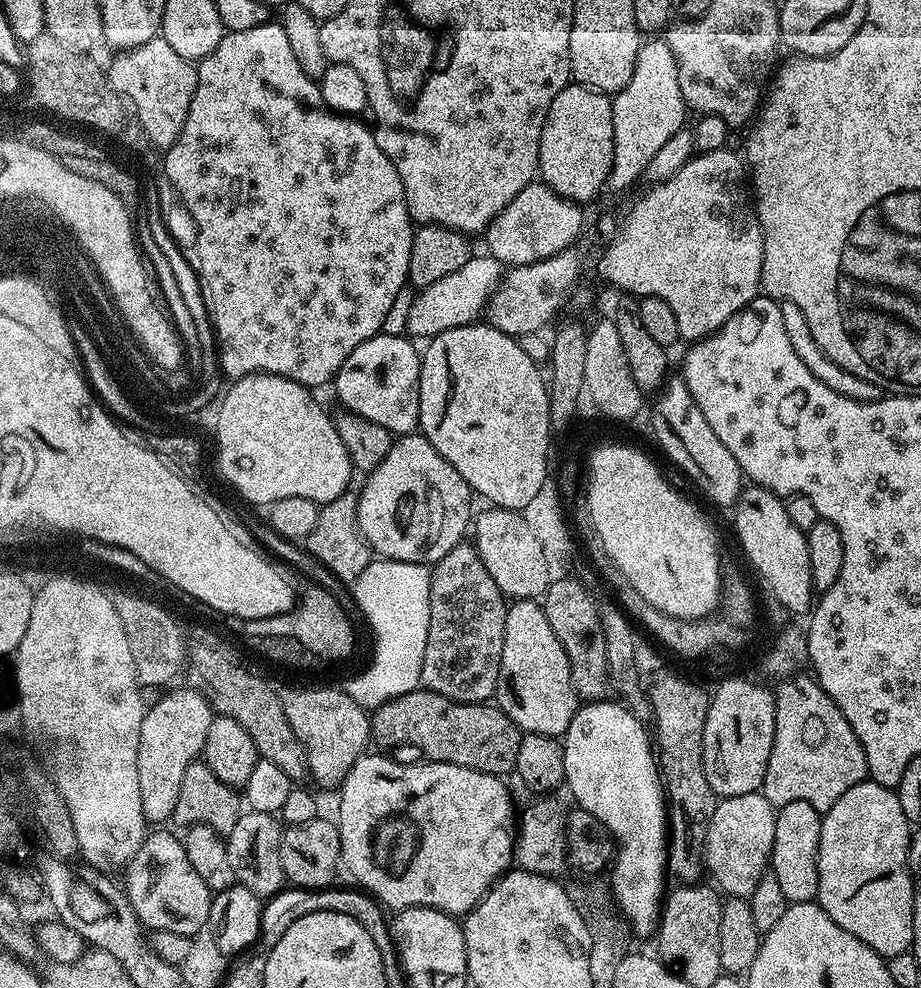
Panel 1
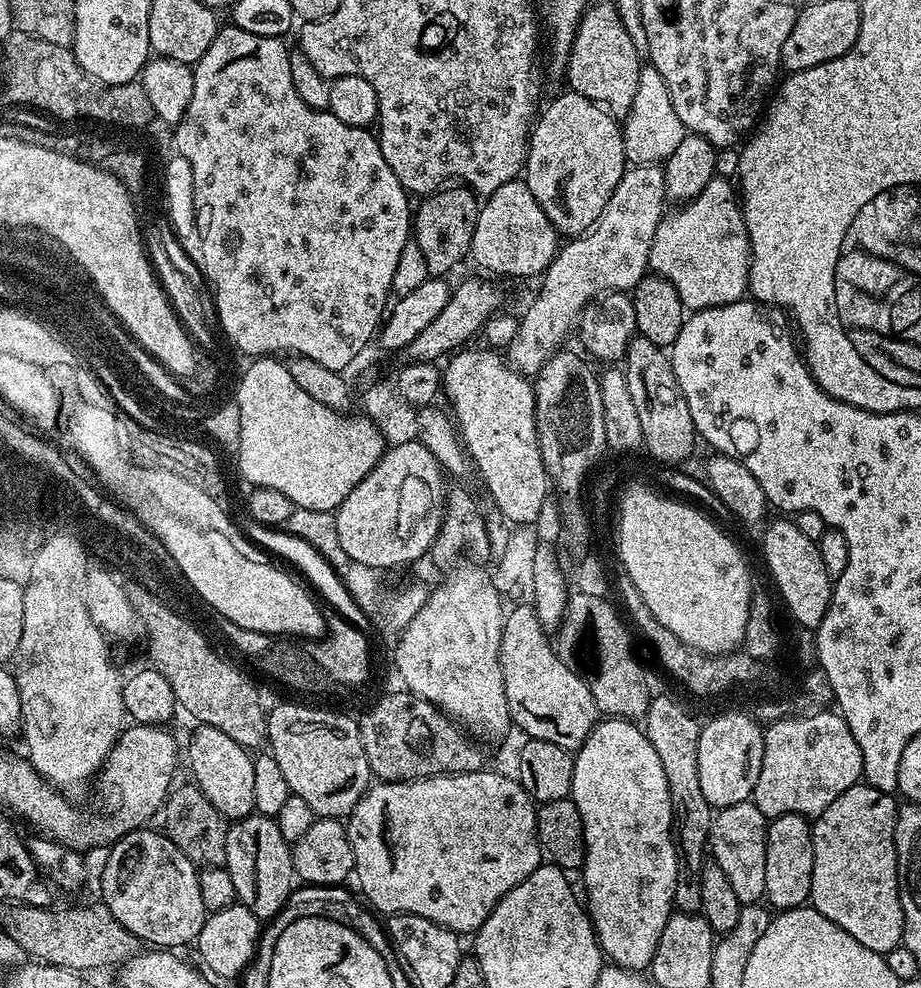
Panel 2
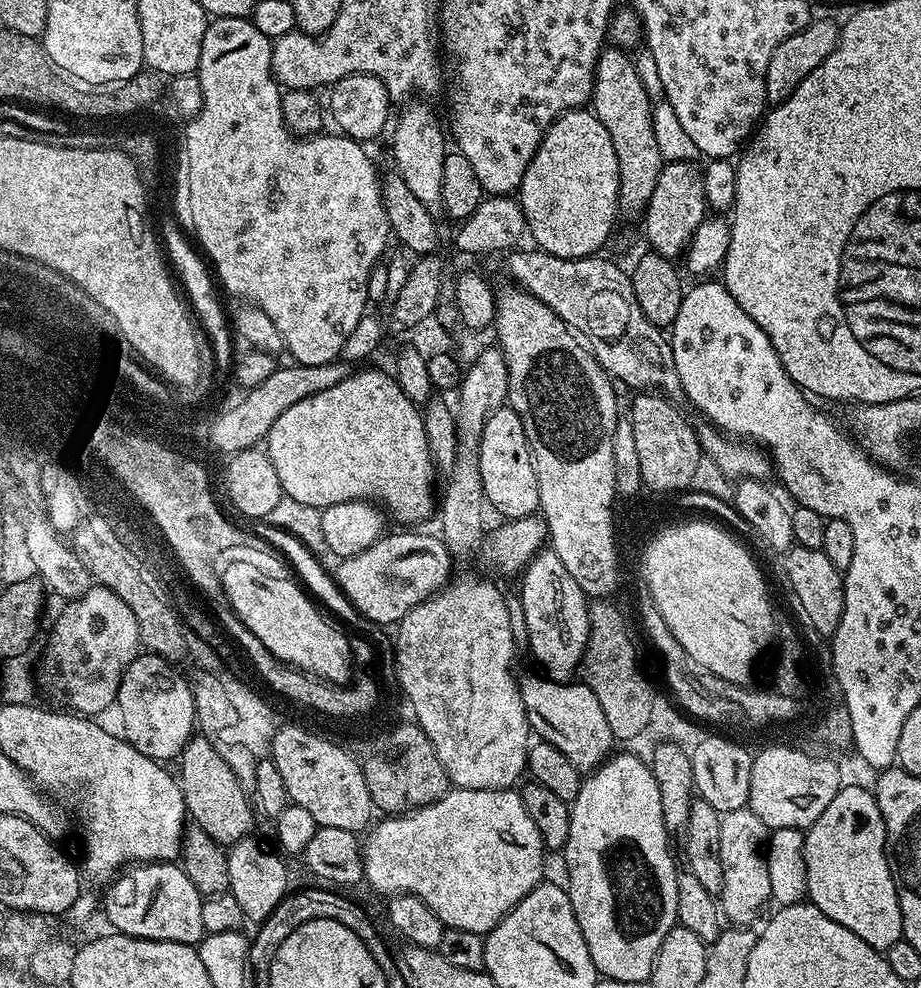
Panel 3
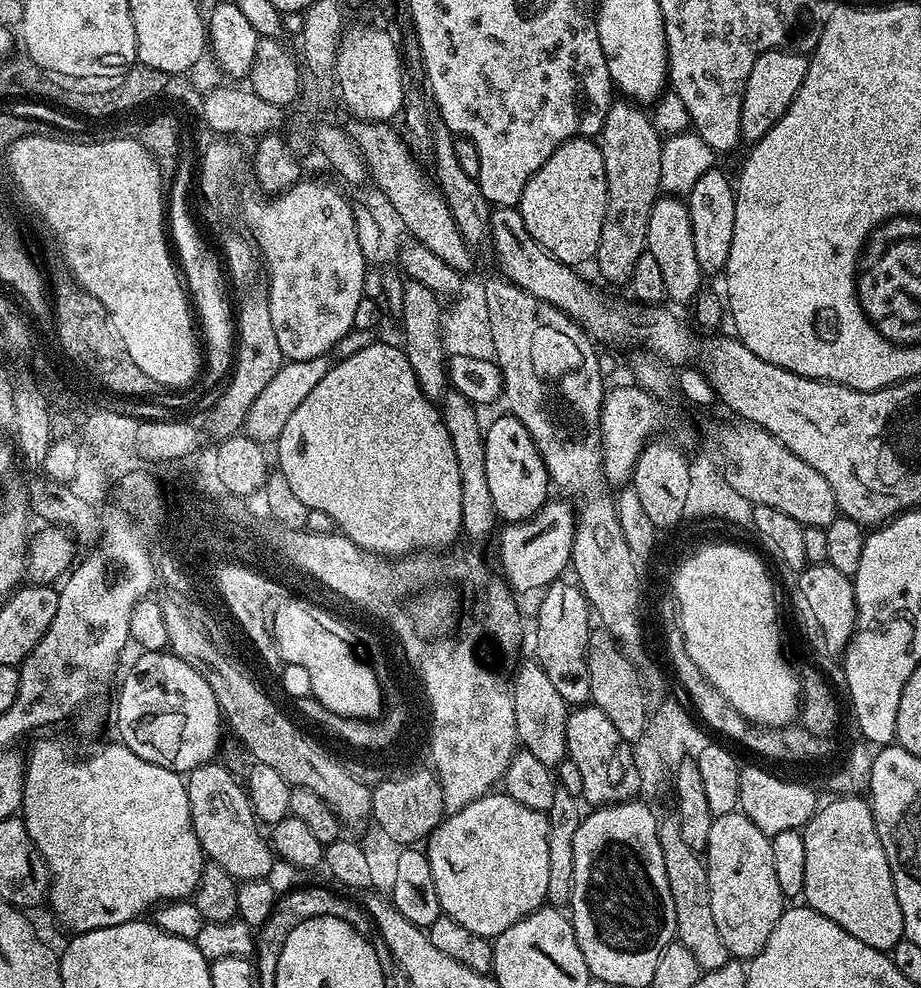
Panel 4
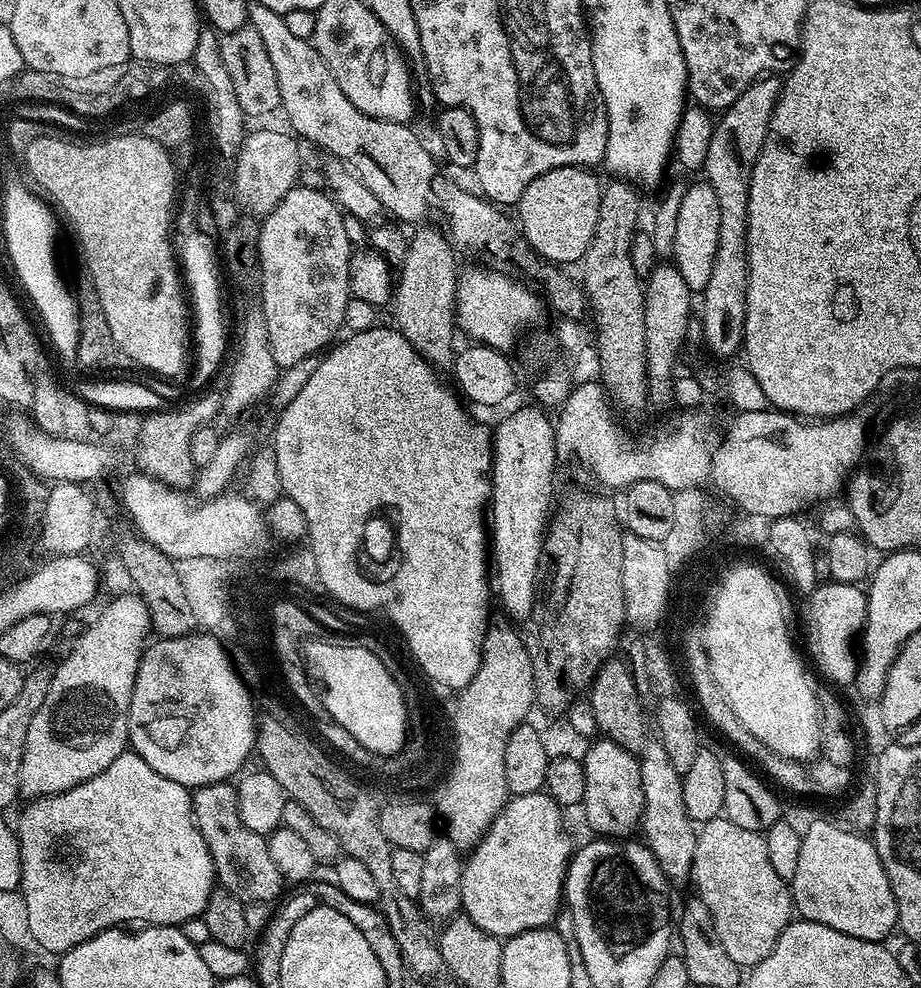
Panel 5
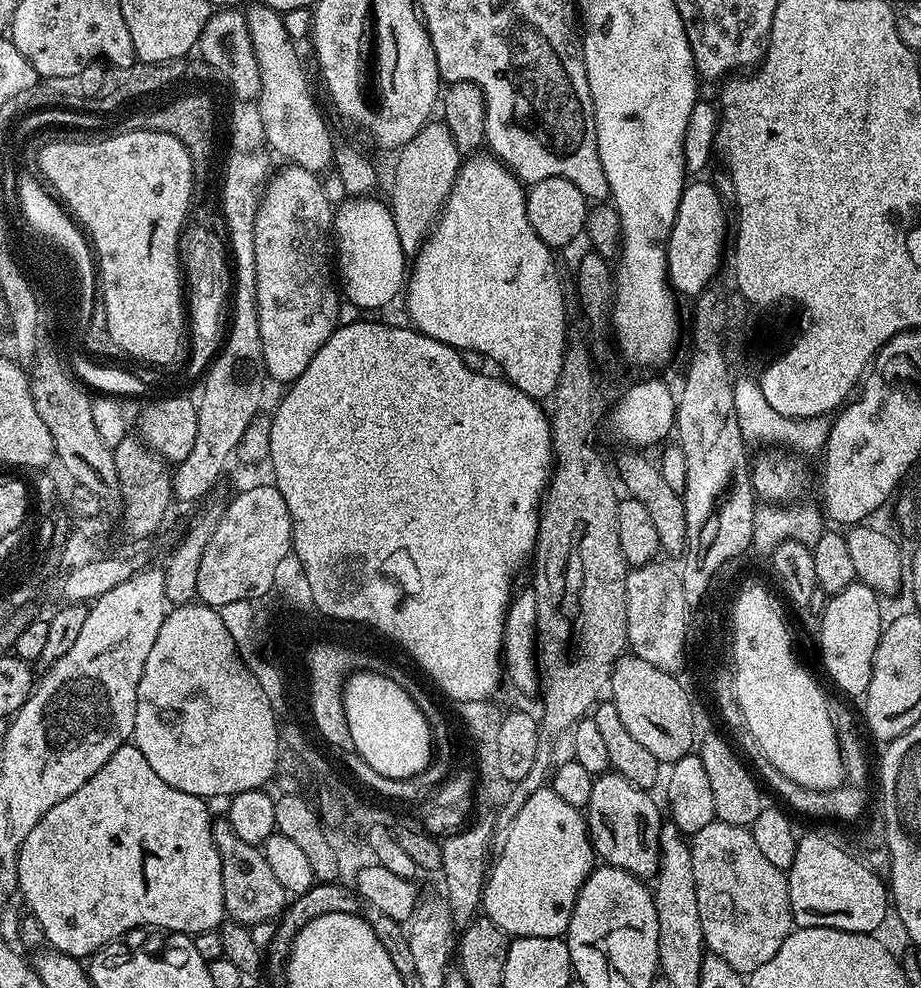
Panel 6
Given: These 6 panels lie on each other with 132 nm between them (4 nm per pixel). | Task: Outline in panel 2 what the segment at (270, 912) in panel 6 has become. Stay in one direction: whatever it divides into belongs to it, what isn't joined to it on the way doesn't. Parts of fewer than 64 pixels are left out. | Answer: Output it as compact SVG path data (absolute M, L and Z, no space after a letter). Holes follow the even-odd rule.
M197 723L194 728L192 737L188 740L188 768L192 771L191 779L196 787L202 790L202 794L206 794L206 798L210 798L210 802L214 802L214 810L222 813L225 820L235 822L251 816L256 812L253 753L212 725Z

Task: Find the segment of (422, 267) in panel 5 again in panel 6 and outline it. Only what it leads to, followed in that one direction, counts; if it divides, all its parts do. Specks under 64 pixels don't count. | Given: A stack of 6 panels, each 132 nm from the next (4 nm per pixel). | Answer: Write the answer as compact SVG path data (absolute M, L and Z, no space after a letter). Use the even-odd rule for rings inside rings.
M429 122L414 134L410 142L395 153L396 165L392 168L392 189L386 203L392 209L394 226L405 254L420 251L425 236L432 231L436 217L444 206L444 199L452 189L456 171L462 163L462 153L454 142L450 130L443 122Z

